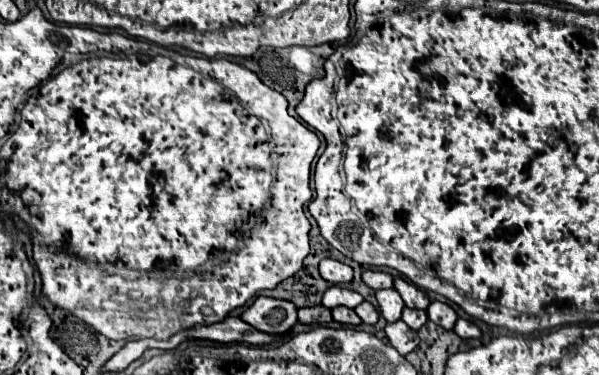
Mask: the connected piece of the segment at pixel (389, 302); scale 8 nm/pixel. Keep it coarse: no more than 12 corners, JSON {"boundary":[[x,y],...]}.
{"boundary":[[394,288],[378,290],[380,312],[388,322],[400,320],[404,300]]}

